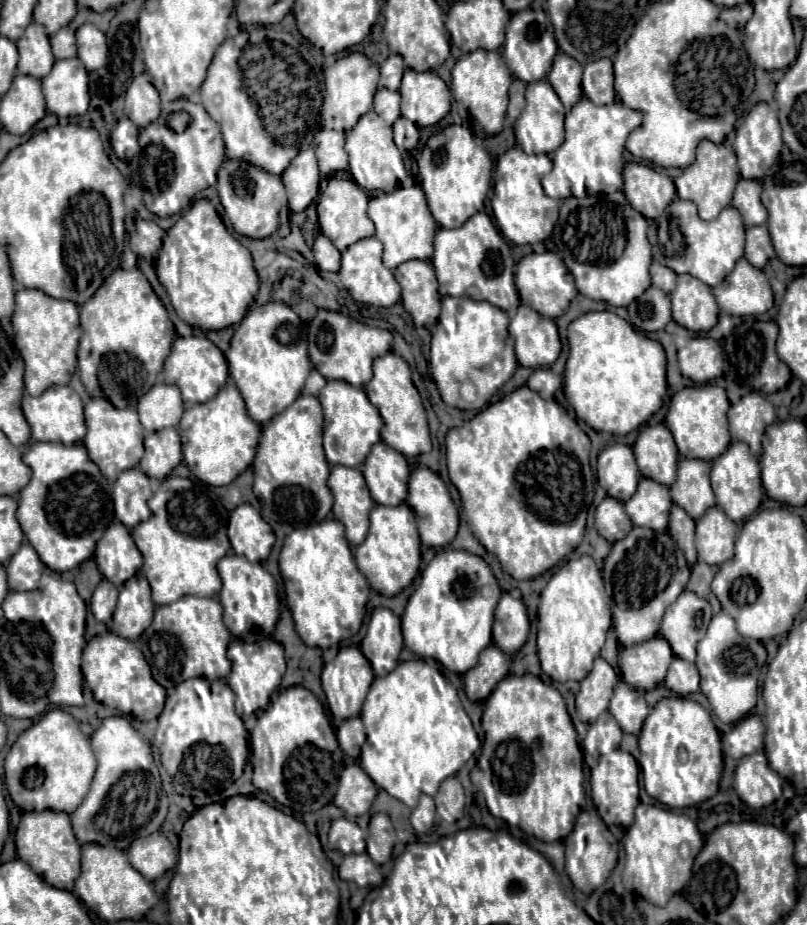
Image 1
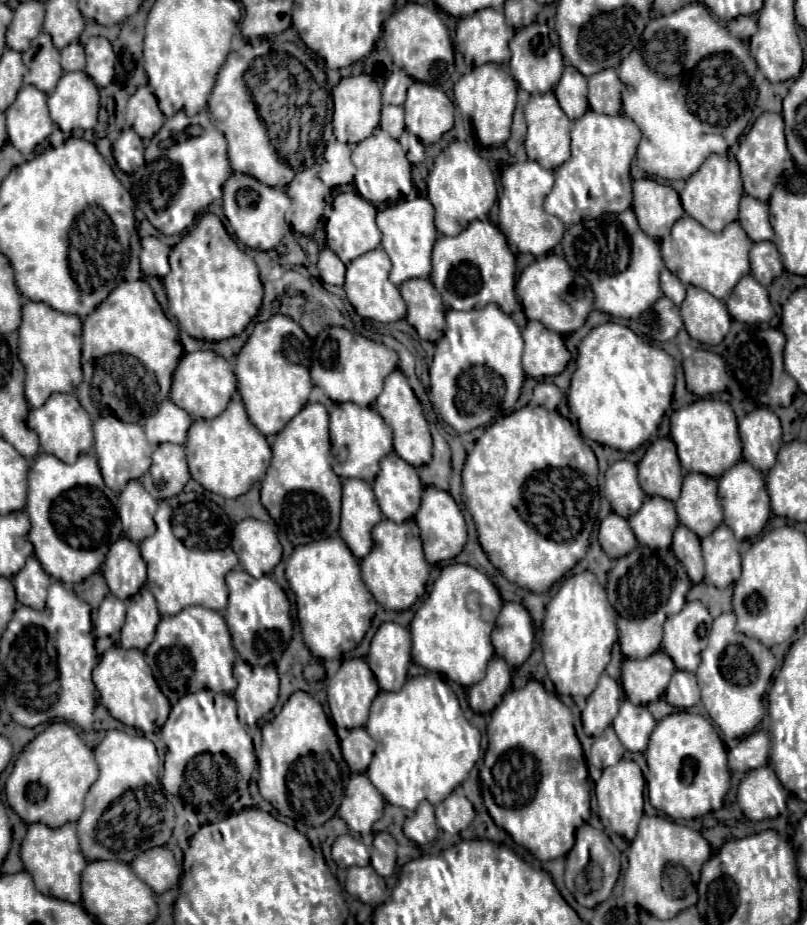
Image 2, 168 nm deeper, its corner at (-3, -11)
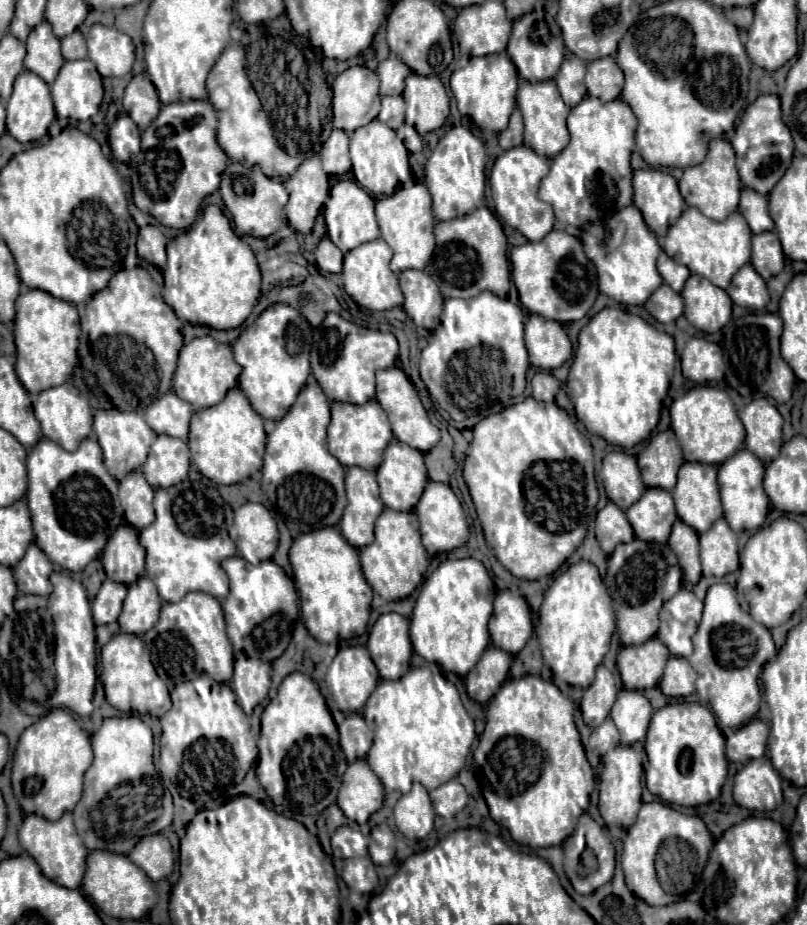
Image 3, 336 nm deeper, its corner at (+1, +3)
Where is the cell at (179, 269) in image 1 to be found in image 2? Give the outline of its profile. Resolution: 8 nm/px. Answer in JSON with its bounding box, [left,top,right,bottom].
[163,214,263,342]

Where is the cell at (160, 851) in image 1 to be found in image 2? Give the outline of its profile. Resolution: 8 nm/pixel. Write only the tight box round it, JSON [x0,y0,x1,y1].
[131,846,181,894]

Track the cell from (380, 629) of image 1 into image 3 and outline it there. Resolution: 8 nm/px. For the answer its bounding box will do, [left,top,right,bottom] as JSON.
[367,612,411,680]

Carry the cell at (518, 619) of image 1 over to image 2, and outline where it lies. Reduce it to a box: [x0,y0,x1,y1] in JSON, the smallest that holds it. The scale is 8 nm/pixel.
[493,602,533,666]

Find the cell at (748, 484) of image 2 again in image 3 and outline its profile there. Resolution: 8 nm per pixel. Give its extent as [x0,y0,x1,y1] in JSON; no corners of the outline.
[717,450,769,532]

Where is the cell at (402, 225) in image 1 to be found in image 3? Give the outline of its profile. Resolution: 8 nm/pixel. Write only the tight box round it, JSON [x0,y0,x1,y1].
[375,182,435,274]

